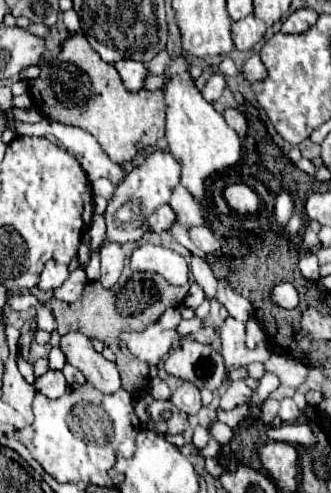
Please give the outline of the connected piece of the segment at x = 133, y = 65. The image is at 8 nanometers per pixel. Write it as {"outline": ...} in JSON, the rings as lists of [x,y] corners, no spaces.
{"outline":[[[123,59],[123,61],[115,63],[115,69],[119,71],[119,75],[121,75],[121,79],[123,79],[123,85],[125,85],[129,91],[141,89],[143,79],[145,79],[145,75],[147,75],[147,69],[145,69],[143,63],[131,61],[131,59]]]}

